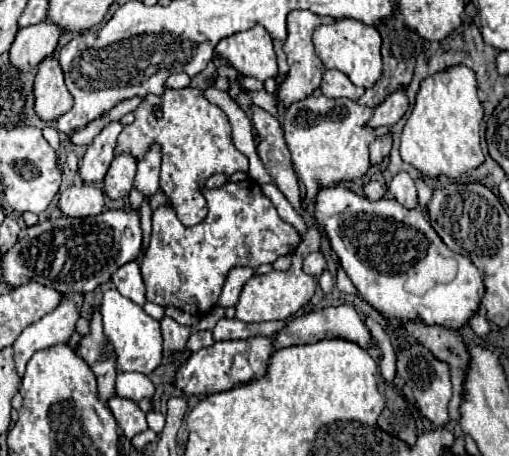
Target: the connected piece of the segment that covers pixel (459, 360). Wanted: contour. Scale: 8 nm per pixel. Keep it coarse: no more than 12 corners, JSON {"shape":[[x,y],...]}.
{"shape":[[412,319],[400,331],[448,363],[454,397],[460,419],[470,369],[468,343],[456,329]]}

